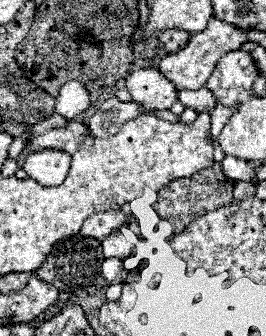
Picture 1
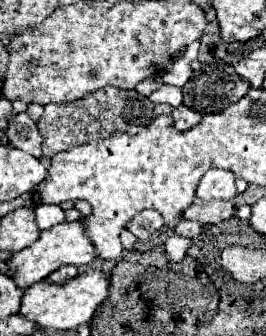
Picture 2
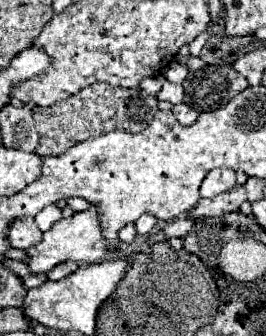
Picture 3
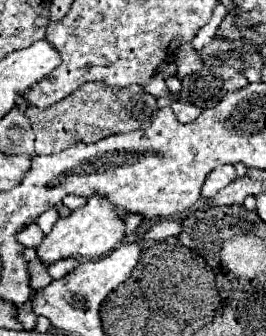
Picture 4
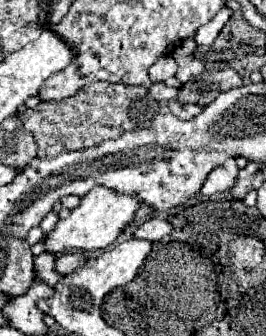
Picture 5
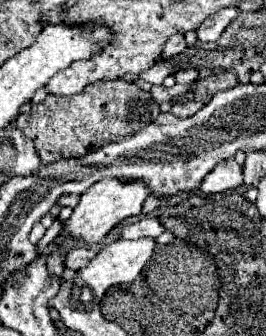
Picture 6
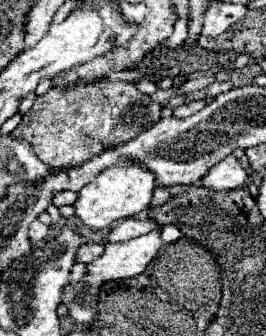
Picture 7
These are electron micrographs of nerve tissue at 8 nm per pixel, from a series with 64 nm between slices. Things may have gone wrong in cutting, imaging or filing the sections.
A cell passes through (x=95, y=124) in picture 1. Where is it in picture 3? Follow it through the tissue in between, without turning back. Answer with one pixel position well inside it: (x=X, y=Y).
(x=146, y=223)

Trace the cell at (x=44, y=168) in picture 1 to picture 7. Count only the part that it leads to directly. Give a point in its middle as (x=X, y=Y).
(x=228, y=174)

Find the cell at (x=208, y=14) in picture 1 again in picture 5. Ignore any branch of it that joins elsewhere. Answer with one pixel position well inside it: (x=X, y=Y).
(x=77, y=305)

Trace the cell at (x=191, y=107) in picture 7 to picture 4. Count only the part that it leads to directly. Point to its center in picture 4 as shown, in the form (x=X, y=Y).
(x=186, y=114)

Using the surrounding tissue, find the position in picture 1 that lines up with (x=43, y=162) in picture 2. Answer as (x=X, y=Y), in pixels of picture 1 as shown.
(x=222, y=152)

